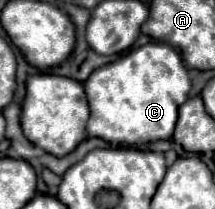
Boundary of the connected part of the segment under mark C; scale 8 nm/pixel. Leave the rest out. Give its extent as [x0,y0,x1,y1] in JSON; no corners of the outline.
[84,43,190,145]

